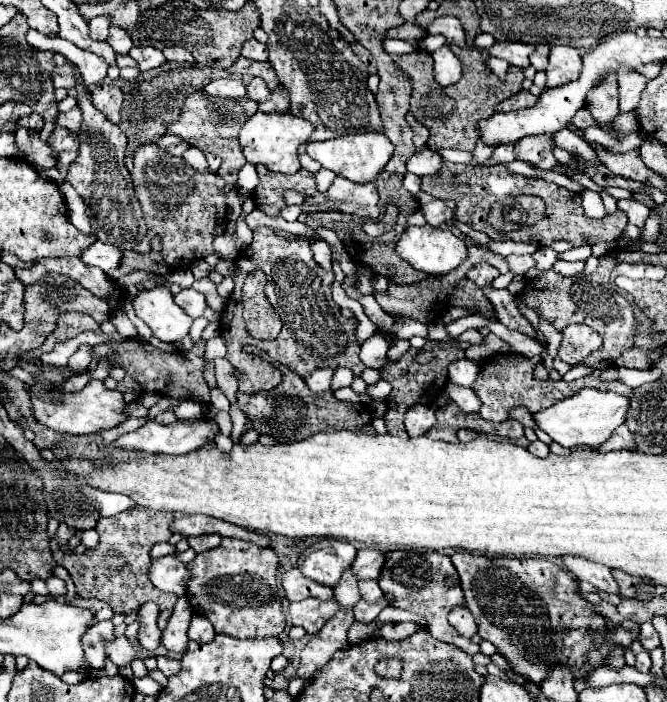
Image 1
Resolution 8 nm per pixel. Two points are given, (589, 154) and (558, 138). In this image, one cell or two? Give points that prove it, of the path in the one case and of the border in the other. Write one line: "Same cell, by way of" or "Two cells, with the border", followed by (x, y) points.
Same cell, by way of (585, 150)

